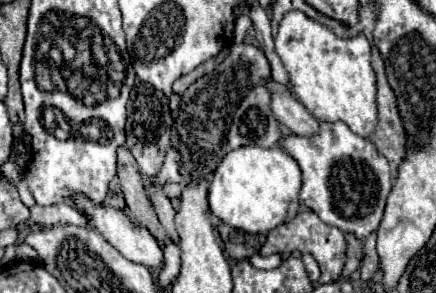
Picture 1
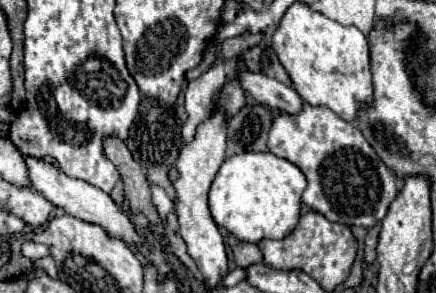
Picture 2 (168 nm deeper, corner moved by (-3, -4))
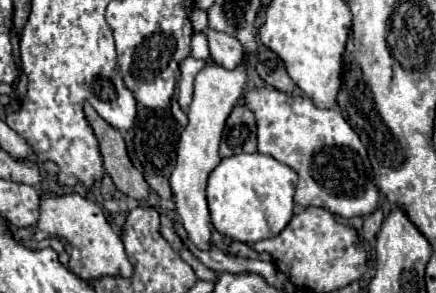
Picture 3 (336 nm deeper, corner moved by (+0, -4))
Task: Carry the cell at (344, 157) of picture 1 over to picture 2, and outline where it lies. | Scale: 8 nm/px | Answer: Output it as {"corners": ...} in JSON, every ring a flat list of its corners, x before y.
{"corners":[[305,102,301,112,295,114,295,116,281,112,279,116,273,118,267,146,269,146,269,152,273,152,279,158,285,158,285,160,293,162,305,174,309,186,303,192,303,202,309,208,321,212,331,222,371,228,371,226,375,226,377,222,383,220,383,216,387,214,389,204,397,196,397,186,395,186,393,172,379,160,375,150,363,138,357,124,335,116,329,108,315,108,315,106]]}

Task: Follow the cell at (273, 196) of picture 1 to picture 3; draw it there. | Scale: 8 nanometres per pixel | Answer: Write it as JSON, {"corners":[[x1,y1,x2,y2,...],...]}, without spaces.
{"corners":[[260,152,222,158,222,162,212,170,206,188,214,228,220,234,246,244,278,236,294,216,296,182,298,174,292,168]]}

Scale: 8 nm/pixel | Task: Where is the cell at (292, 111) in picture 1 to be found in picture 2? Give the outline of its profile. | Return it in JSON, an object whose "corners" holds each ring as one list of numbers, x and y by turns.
{"corners":[[241,56,231,60,229,78,237,80,263,106,269,106,273,110,281,110,287,114,299,114,301,112,303,100,293,88,281,84,275,78,249,72]]}

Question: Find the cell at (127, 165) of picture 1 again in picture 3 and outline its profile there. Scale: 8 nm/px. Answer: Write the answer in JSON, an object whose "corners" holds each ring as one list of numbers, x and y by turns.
{"corners":[[88,102,84,104,84,114,100,142,100,152,104,156,106,172,114,180,116,188,134,200,140,200,140,202,148,200,150,186,146,184,144,176,132,166,122,134,118,130,114,130,112,126,108,126]]}

